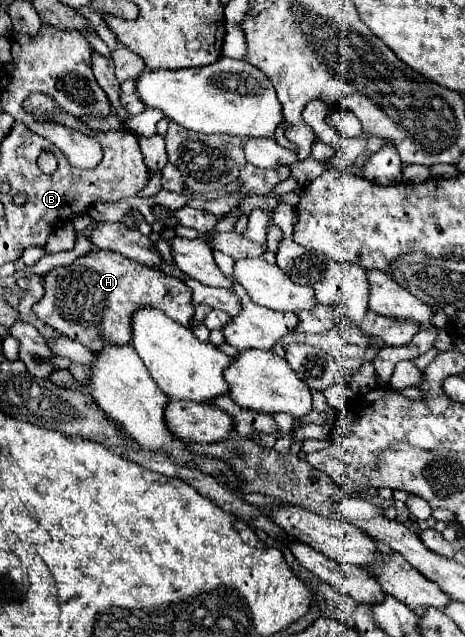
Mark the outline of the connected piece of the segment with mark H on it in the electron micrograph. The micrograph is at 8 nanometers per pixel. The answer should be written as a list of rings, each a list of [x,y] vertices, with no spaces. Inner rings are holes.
[[[90,252],[72,266],[54,268],[44,276],[44,296],[34,304],[34,314],[58,334],[78,340],[92,352],[104,346],[124,346],[132,340],[132,316],[140,308],[158,308],[182,326],[190,326],[194,316],[190,288],[174,276],[150,266],[142,266],[116,252]]]

